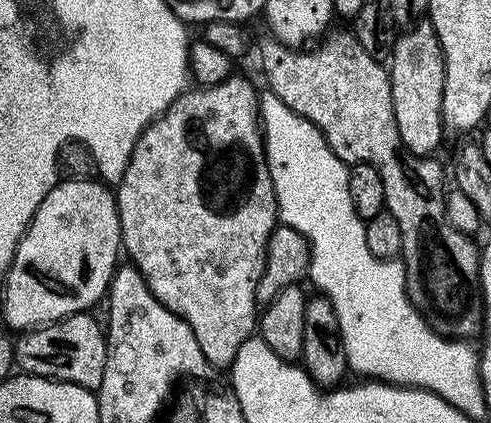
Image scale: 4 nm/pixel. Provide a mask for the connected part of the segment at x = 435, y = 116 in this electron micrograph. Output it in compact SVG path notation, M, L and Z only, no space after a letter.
M421 18L396 38L390 57L392 105L400 141L416 156L432 156L446 135L442 94L444 93L444 51L431 20Z

